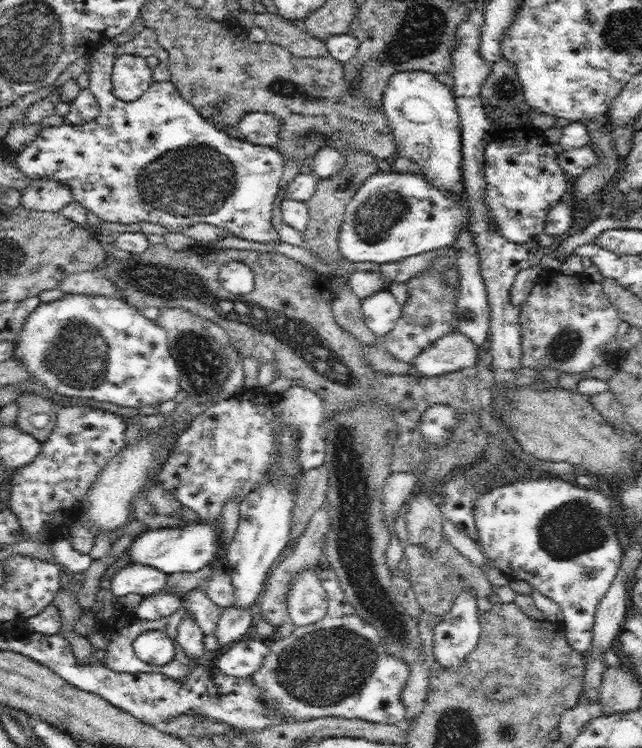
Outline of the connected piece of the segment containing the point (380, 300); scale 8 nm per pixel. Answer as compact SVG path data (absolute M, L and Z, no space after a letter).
M381 289L361 300L364 320L374 336L382 339L386 336L401 316L403 306L389 290Z

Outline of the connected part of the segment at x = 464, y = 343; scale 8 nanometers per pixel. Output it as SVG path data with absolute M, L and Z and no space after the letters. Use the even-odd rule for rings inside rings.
M458 330L441 336L413 360L412 366L424 376L464 370L478 364L476 345Z

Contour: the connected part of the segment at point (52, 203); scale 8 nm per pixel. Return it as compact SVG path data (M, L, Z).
M40 178L29 188L20 190L20 205L25 209L58 212L72 201L72 191L53 178Z

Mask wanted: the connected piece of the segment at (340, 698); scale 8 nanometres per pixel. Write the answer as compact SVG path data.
M327 564L319 572L322 587L327 593L328 609L318 623L308 627L297 627L288 637L269 642L269 654L263 668L256 670L250 679L260 687L264 703L274 705L285 719L308 721L321 717L360 719L376 724L400 724L405 721L405 708L401 701L401 690L410 676L406 661L386 653L386 647L372 625L366 623L348 601L338 575Z

